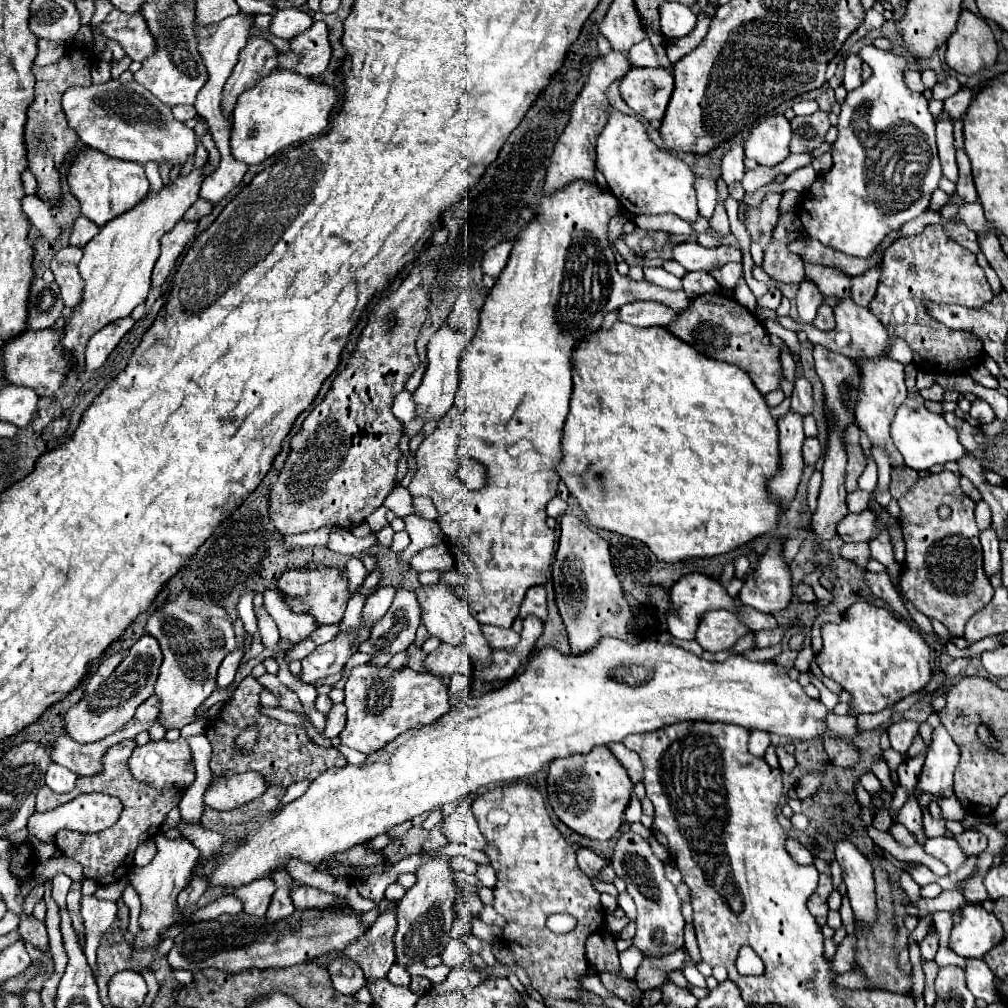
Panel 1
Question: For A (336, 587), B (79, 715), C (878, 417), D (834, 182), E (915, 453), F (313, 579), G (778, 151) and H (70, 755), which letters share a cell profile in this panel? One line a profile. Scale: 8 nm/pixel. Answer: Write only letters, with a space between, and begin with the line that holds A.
A F
B
C
D
E
G
H

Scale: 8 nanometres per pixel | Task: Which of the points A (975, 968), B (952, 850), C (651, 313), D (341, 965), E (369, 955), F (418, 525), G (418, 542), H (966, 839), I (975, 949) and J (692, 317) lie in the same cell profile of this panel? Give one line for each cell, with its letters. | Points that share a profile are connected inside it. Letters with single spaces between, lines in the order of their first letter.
A
B
C
D
E
F G
H
I
J

